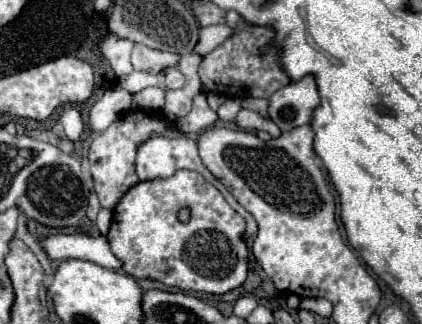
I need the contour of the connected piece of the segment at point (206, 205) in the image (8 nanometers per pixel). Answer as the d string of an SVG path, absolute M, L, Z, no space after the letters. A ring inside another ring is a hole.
M181 169L177 171L173 177L167 177L167 179L151 179L151 181L139 181L135 183L123 197L121 201L115 205L113 209L113 223L111 223L111 229L107 233L107 239L109 239L109 245L111 245L111 251L123 261L123 271L129 273L131 277L135 279L155 279L167 287L177 287L177 289L183 289L183 291L195 291L195 293L213 293L213 295L223 295L235 287L239 287L245 279L247 279L247 245L241 241L241 233L245 231L245 223L243 223L243 217L239 213L235 213L229 203L223 199L223 195L211 185L207 183L199 173L195 171L189 171L189 169ZM179 209L189 209L191 211L191 219L187 223L181 223L177 219L177 213Z

